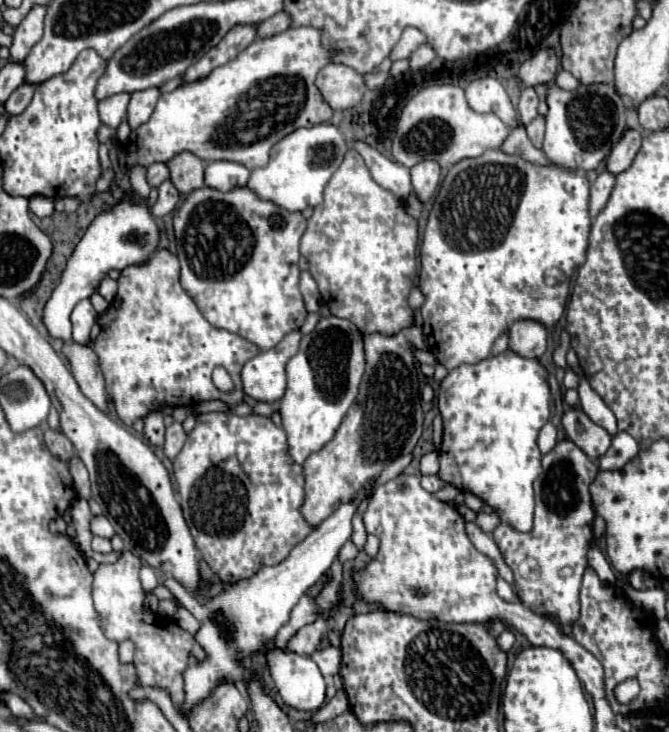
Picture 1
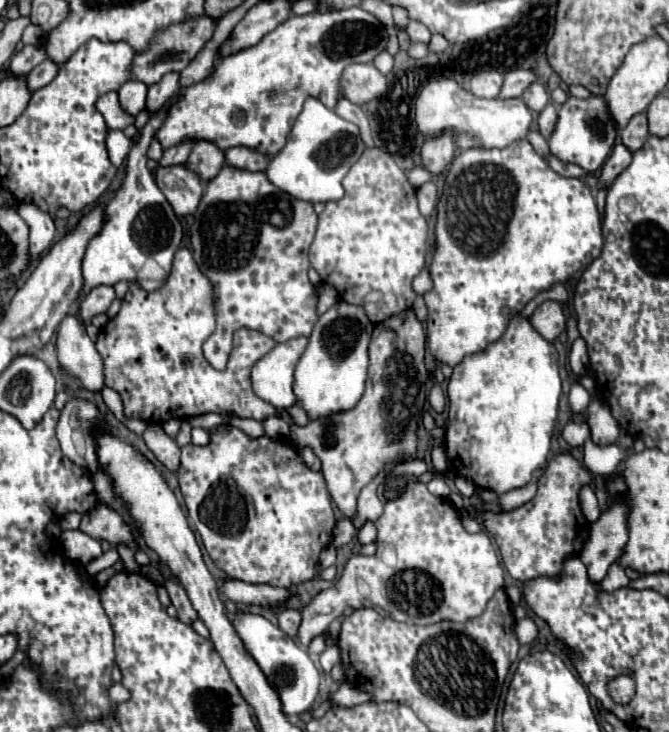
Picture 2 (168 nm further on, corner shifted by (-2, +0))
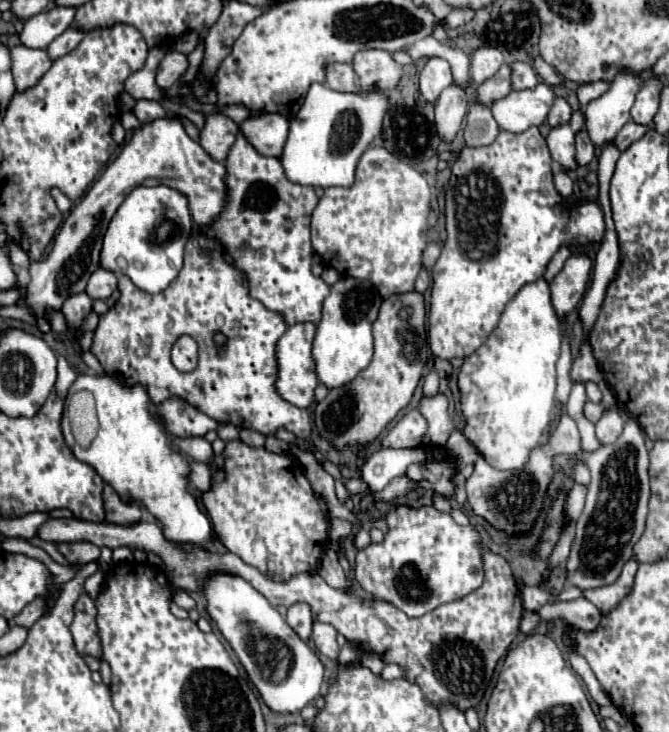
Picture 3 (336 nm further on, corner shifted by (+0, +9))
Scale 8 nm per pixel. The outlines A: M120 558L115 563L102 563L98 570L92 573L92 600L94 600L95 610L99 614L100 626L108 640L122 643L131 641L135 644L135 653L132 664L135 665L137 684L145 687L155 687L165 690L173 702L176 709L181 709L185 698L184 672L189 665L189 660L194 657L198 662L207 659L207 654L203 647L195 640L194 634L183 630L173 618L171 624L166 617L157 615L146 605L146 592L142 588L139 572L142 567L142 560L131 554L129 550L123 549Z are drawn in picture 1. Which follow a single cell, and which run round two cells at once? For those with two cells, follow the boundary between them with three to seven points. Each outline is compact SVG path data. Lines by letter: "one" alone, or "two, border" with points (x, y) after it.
A: one

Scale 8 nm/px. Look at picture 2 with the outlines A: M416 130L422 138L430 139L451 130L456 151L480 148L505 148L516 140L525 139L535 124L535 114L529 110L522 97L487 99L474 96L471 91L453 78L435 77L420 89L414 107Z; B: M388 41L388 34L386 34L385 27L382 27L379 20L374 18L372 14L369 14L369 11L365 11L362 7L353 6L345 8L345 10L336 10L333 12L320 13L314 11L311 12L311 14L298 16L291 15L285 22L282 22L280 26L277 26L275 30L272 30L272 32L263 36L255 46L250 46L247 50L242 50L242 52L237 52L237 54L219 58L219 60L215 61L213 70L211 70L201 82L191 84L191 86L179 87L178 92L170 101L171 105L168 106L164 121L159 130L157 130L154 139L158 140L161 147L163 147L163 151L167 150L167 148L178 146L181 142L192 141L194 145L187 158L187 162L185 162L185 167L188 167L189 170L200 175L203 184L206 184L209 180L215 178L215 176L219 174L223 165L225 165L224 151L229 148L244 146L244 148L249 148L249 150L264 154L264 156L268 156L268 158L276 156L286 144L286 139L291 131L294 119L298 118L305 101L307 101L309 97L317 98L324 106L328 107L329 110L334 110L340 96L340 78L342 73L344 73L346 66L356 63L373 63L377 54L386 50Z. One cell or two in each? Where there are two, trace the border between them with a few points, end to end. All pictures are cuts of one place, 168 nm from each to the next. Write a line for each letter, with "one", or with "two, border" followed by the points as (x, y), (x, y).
A: one
B: two, border (194, 143), (197, 140), (210, 141), (224, 150)

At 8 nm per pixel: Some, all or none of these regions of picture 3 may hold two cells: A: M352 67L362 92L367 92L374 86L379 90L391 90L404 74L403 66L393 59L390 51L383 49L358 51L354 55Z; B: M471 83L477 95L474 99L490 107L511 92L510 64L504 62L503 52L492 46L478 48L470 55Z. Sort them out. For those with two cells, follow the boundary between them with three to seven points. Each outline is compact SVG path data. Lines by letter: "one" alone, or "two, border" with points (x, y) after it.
A: one
B: two, border (505, 63), (482, 83), (475, 86)

